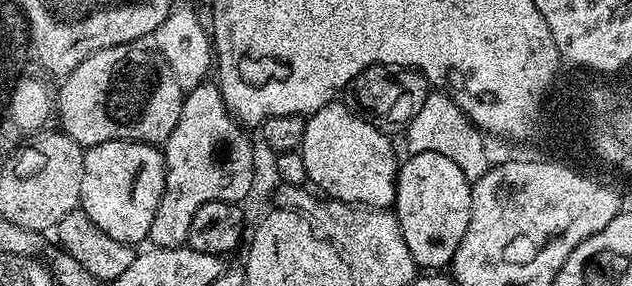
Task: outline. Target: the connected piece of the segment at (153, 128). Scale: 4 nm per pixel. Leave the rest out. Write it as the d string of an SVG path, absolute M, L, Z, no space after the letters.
M137 43L121 44L93 52L86 59L86 64L70 77L69 84L63 89L62 101L56 105L56 118L61 131L72 132L78 140L84 142L83 149L96 146L100 142L116 142L117 140L135 140L141 144L155 146L165 145L166 139L176 130L176 122L180 118L184 89L176 83L172 70L162 60L157 51L149 47L138 48Z

